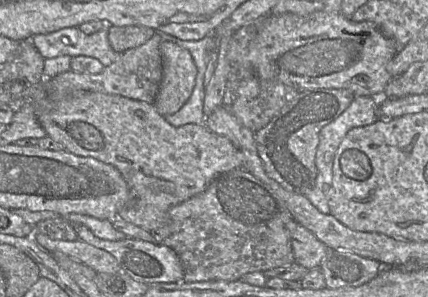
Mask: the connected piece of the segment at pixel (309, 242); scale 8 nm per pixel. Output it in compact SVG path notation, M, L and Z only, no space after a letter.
M291 220L287 228L290 232L294 262L308 270L319 268L328 252L328 247L295 220Z

